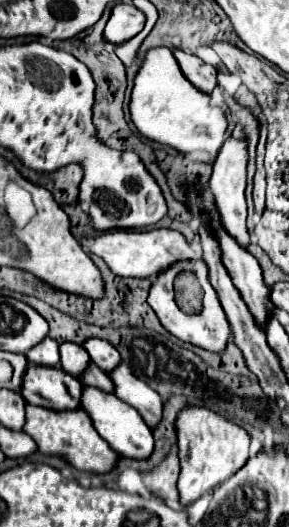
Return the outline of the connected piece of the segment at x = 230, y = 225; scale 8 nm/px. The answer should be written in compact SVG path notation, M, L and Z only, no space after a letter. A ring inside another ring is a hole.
M227 139L221 149L219 155L213 163L213 175L211 175L211 191L215 195L215 205L221 217L221 225L223 229L241 245L247 247L249 245L249 233L245 227L245 219L247 219L247 205L245 205L245 175L247 175L247 143L245 139Z

